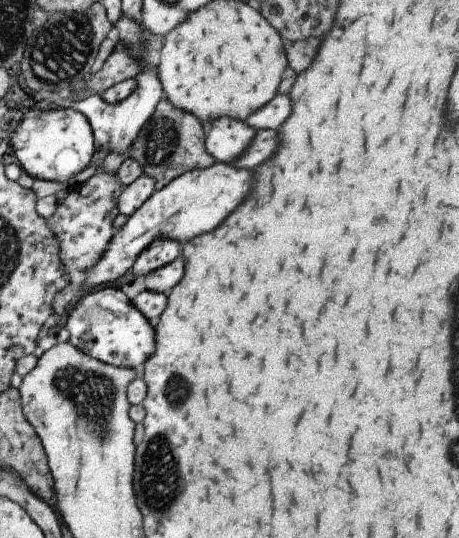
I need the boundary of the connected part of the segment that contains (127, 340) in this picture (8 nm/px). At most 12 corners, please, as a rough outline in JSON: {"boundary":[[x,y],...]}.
{"boundary":[[121,288],[87,293],[62,326],[79,351],[135,368],[151,323]]}

